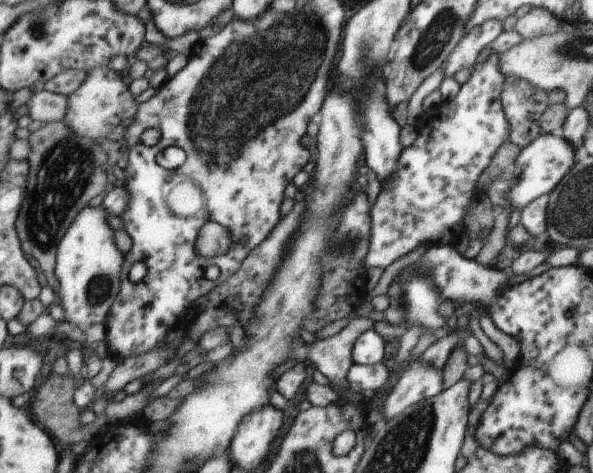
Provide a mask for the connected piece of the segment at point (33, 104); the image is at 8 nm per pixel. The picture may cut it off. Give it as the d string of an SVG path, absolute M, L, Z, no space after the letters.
M47 89L37 91L27 103L30 116L43 125L63 121L69 113L69 96Z

